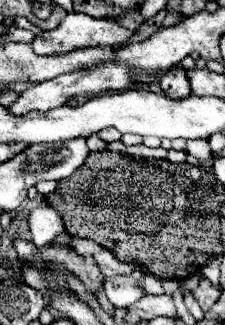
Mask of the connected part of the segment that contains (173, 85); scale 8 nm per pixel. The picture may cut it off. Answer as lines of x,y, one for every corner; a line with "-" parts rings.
180,65
172,67
160,79
160,87
162,87
162,93
168,95
170,99
184,99
184,97
190,95
190,83
188,83
188,77
186,77
186,71

